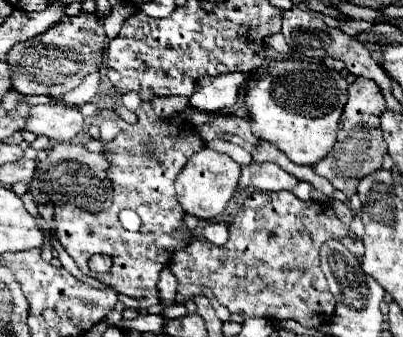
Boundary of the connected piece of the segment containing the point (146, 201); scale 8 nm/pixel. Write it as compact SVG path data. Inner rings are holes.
M143 103L137 111L139 121L135 125L123 123L113 110L103 110L101 120L112 119L123 131L109 143L105 143L105 159L109 161L109 181L115 191L115 205L101 213L89 213L77 205L65 203L55 207L57 235L63 249L73 257L79 269L113 287L117 293L135 299L157 299L157 279L163 267L177 249L189 245L191 233L181 227L183 211L177 203L173 183L187 159L205 147L205 141L195 133L195 127L181 115L159 117L151 103ZM133 209L141 217L141 233L129 233L119 223L119 211ZM107 253L113 259L109 273L93 275L87 267L89 255Z

